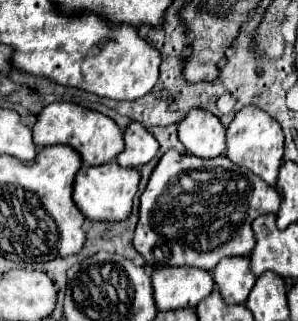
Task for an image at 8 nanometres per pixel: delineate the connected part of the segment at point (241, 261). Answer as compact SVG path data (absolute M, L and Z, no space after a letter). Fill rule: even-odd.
M249 257L221 259L211 275L227 305L245 303L249 291L255 285L255 275L251 275L249 269Z

